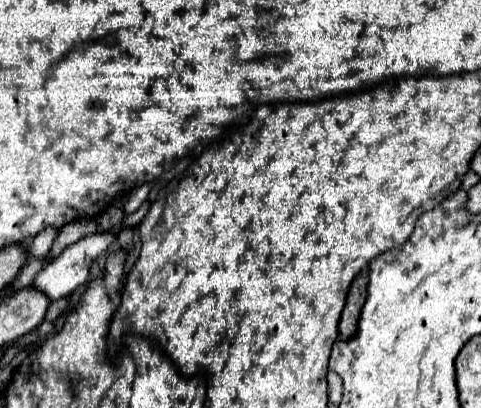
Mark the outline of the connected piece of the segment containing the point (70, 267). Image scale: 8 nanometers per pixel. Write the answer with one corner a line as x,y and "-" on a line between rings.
95,232
65,248
55,260
51,260
33,280
33,286
45,292
51,300
59,300
71,294
77,286
89,278
91,262
101,256
115,240
111,232

